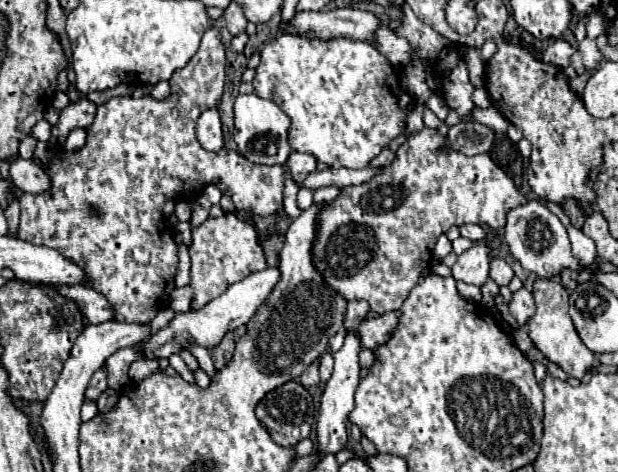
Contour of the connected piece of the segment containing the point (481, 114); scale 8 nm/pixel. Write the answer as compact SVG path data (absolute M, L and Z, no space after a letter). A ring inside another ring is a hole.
M474 107L470 111L468 119L470 121L476 121L476 123L484 123L490 129L494 129L496 133L506 133L506 129L508 129L508 121L496 109L480 109L480 107Z

